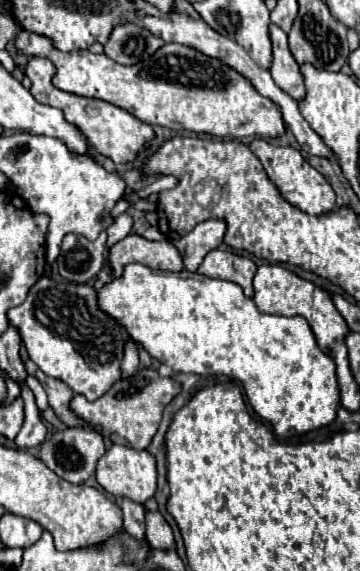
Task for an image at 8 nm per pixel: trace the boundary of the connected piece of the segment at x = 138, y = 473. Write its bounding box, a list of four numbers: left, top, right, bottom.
[96,444,156,504]

